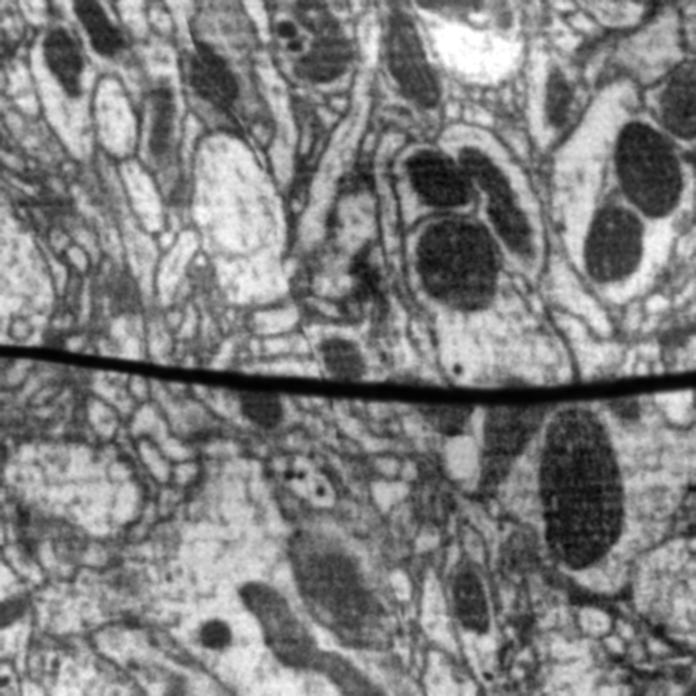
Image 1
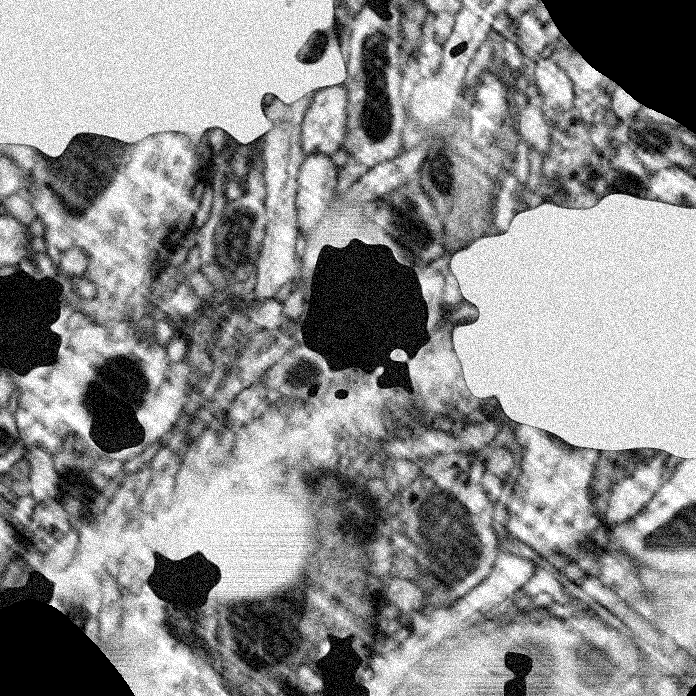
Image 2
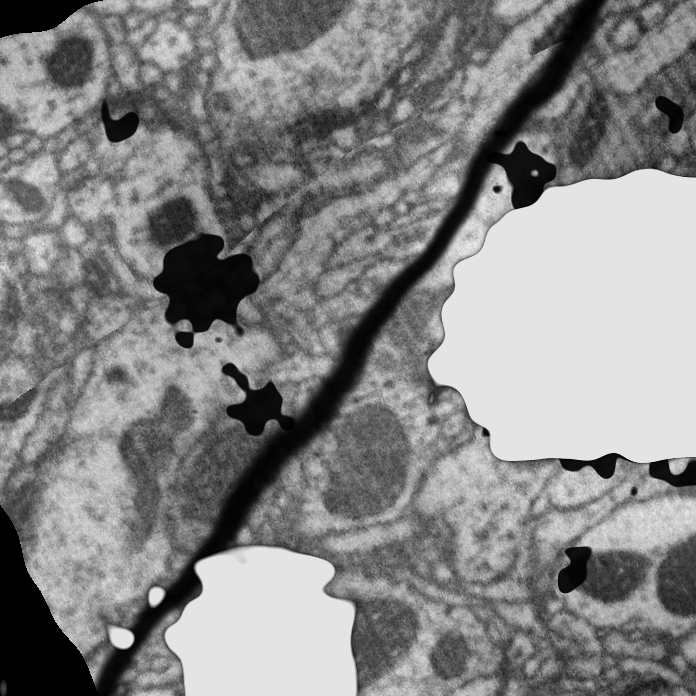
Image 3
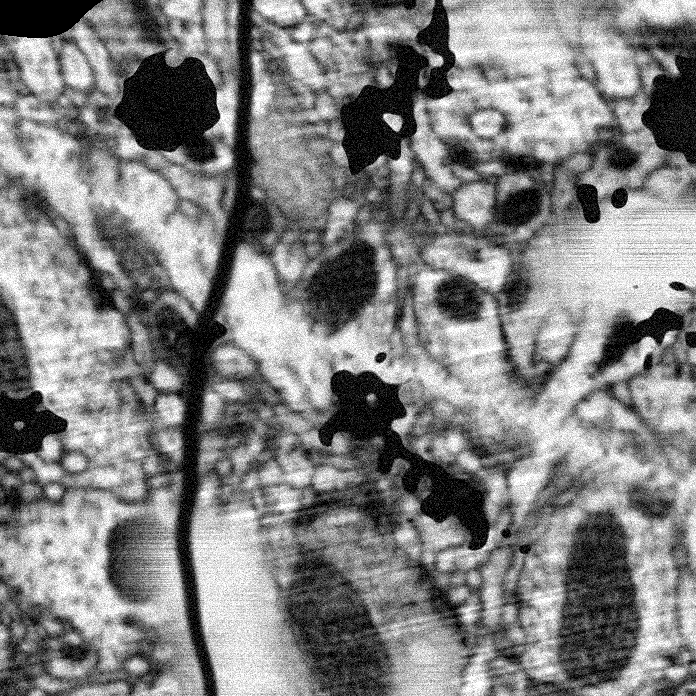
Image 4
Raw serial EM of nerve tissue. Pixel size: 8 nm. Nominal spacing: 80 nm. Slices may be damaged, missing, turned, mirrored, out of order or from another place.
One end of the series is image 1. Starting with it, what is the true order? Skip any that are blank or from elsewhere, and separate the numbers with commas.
1, 3, 2, 4

